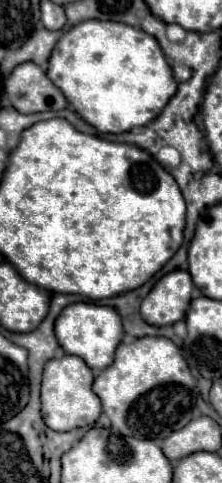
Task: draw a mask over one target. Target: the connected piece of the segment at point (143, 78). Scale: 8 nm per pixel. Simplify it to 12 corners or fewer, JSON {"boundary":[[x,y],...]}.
{"boundary":[[82,21],[48,77],[100,133],[150,123],[178,87],[152,35]]}

